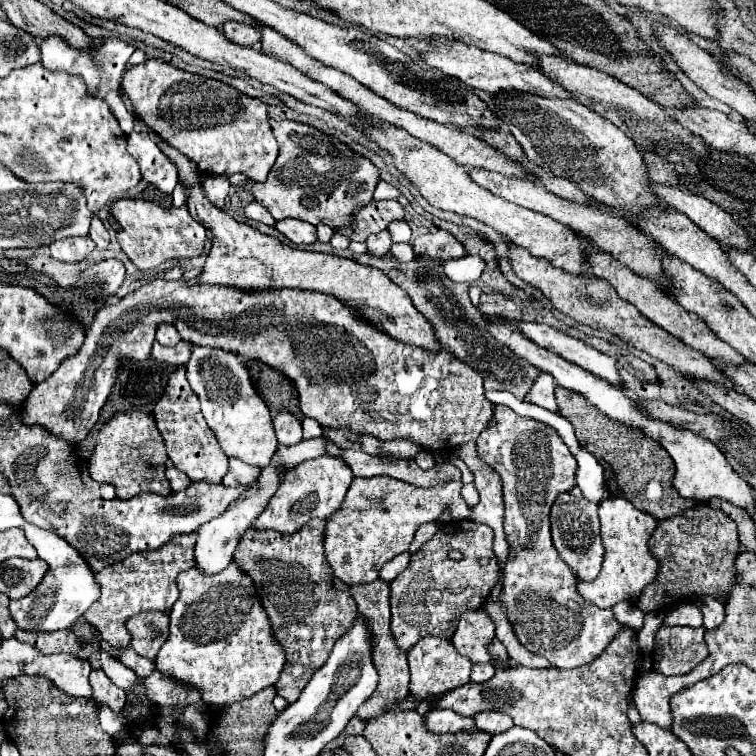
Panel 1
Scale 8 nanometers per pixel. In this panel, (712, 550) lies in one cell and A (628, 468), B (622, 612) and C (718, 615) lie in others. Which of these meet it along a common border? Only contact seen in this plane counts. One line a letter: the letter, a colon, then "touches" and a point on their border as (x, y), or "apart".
A: touches (680, 513)
B: touches (639, 608)
C: touches (710, 596)

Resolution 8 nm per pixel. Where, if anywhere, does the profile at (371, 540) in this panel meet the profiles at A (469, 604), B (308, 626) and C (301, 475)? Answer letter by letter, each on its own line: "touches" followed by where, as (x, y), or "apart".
A: touches (459, 520)
B: touches (327, 560)
C: touches (343, 500)

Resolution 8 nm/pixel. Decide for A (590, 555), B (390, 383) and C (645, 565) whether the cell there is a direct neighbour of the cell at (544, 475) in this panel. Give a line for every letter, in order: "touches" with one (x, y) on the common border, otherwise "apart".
A: touches (551, 535)
B: touches (481, 432)
C: touches (587, 600)

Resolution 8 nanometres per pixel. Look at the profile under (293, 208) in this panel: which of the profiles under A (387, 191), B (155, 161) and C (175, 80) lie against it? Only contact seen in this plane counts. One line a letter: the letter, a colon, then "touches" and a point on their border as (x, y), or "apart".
A: touches (374, 190)
B: apart
C: touches (274, 161)

